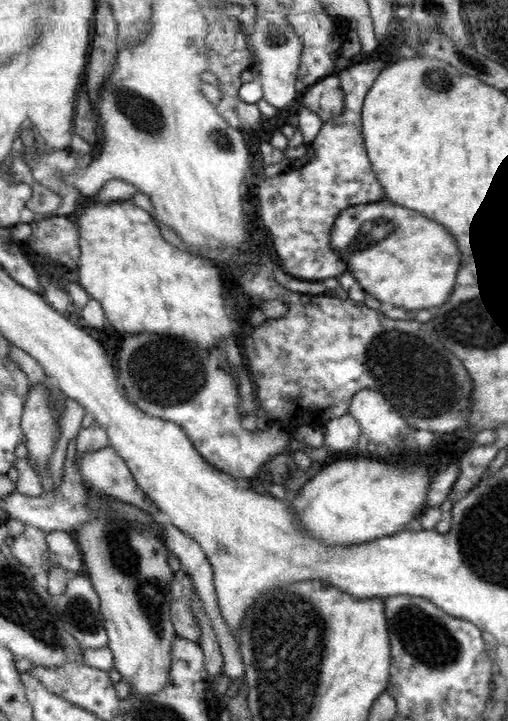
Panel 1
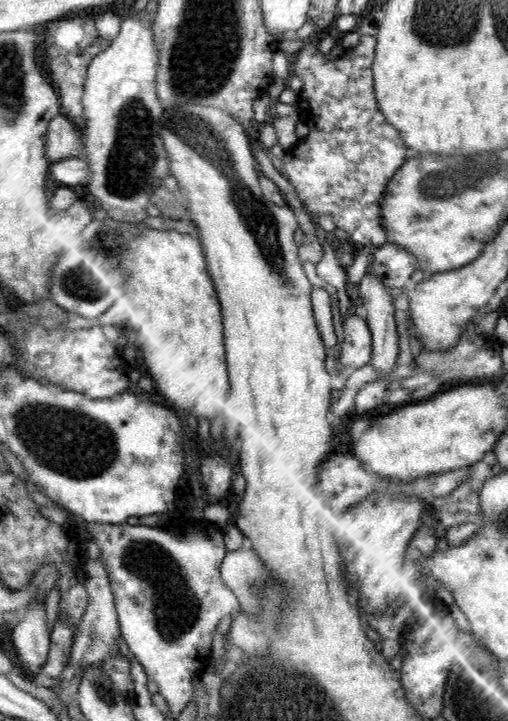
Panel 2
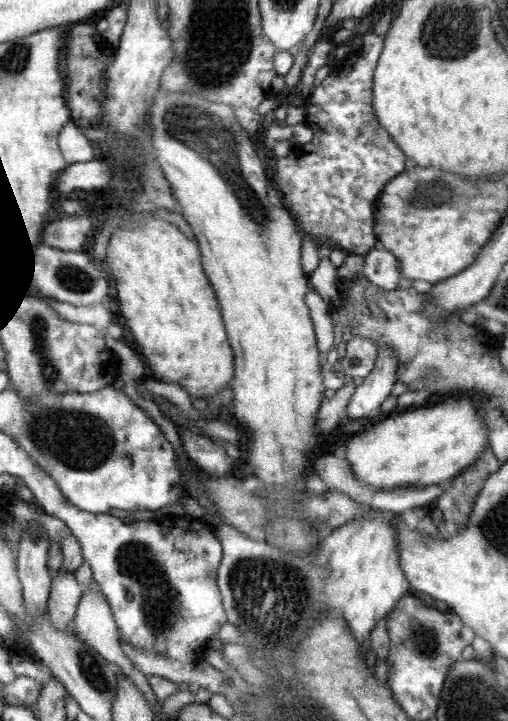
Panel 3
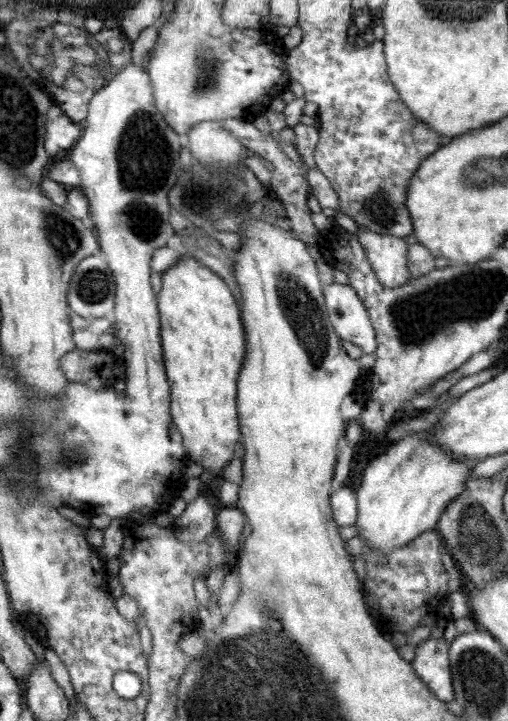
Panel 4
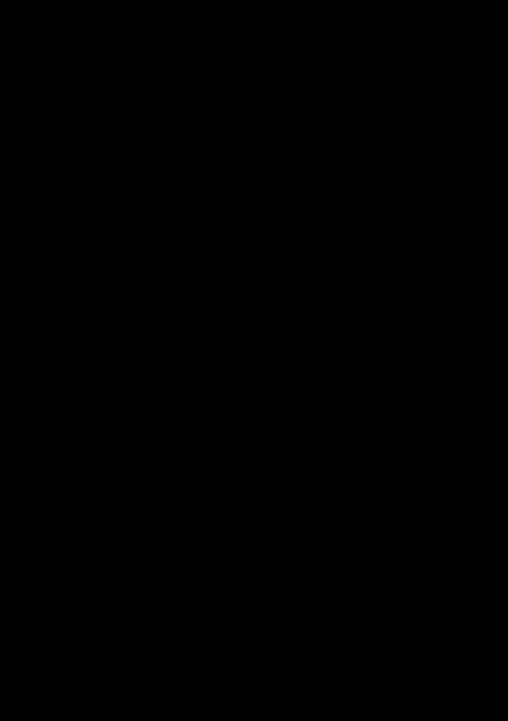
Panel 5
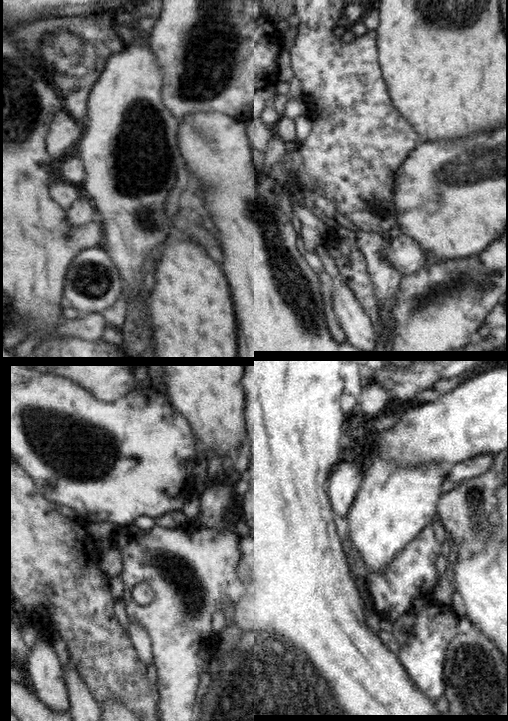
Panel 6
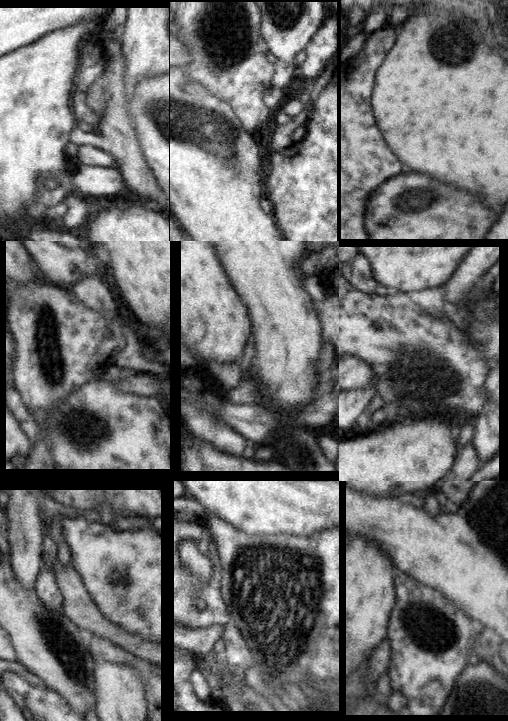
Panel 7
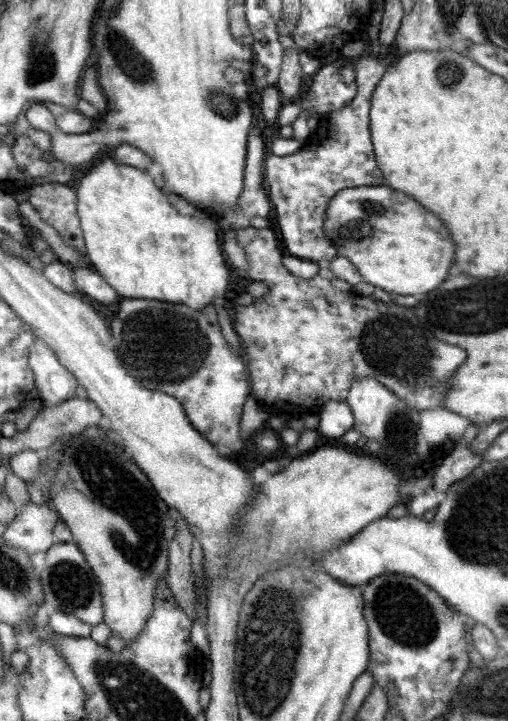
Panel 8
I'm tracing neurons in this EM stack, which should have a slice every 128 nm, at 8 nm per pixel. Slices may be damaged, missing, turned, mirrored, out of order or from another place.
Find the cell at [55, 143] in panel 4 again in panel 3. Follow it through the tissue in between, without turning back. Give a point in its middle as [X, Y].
[75, 147]

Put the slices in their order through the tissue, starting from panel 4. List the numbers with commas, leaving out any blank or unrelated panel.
4, 6, 2, 3, 7, 1, 8

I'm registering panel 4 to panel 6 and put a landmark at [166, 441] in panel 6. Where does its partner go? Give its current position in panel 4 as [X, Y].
[156, 436]

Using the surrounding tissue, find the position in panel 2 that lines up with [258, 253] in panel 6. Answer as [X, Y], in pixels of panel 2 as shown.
[258, 259]

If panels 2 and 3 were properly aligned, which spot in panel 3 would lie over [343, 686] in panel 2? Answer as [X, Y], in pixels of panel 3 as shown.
[340, 682]

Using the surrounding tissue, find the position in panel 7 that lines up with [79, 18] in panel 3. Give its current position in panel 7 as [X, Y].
[78, 26]

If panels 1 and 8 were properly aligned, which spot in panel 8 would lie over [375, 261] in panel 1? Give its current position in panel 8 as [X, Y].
[378, 243]

